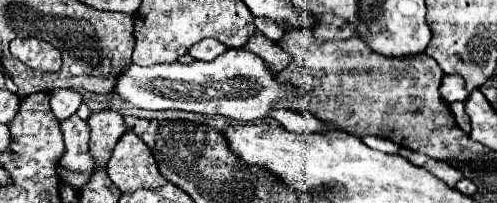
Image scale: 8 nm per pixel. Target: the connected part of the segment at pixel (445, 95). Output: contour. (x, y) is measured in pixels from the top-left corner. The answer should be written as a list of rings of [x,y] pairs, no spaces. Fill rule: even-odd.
[[[446,74],[442,78],[442,86],[440,86],[440,96],[444,102],[452,104],[452,102],[466,102],[468,96],[472,92],[466,88],[466,82],[462,80],[462,76],[458,74]]]

